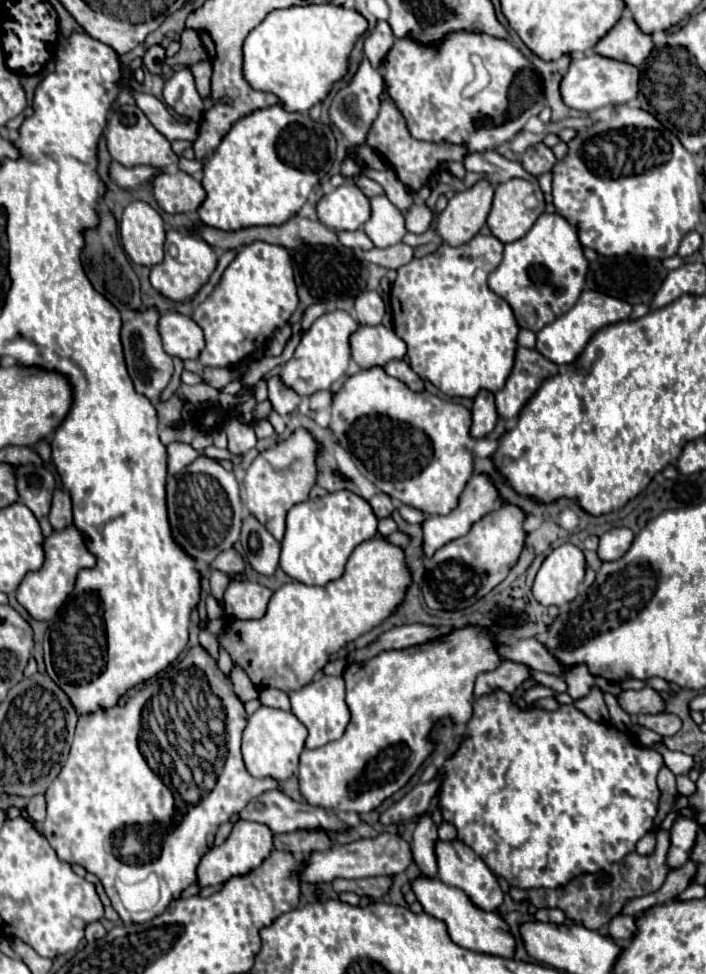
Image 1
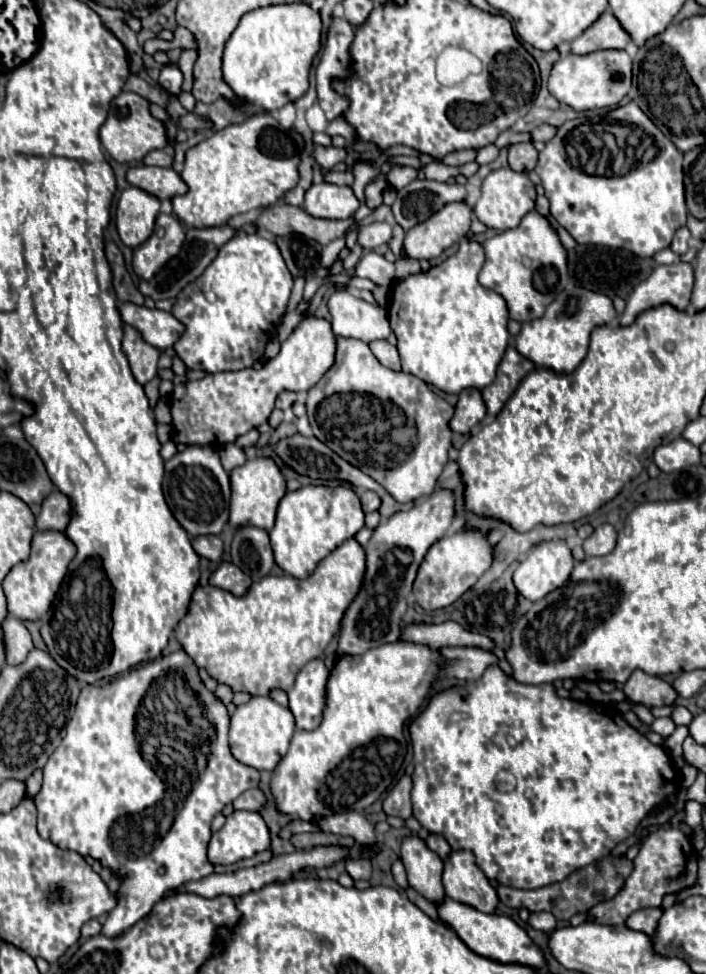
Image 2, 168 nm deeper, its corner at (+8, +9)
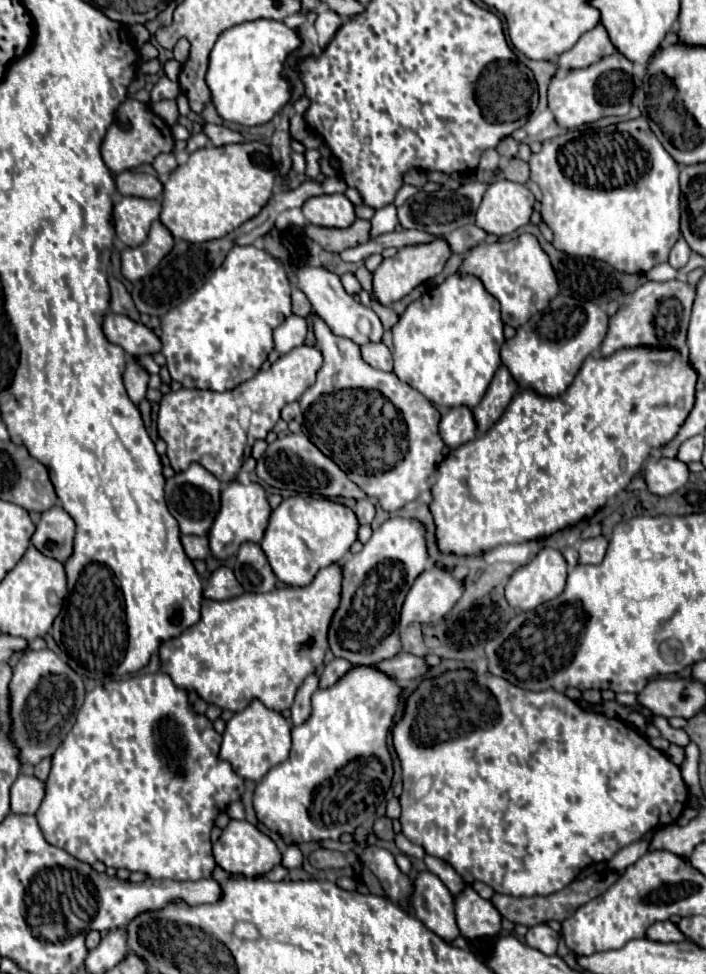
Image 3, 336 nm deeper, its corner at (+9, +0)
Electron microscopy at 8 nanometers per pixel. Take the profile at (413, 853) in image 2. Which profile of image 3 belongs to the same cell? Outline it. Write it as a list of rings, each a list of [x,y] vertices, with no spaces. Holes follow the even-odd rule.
[[[420,872],[414,886],[416,890],[410,896],[412,914],[442,940],[452,942],[460,936],[454,918],[454,898],[442,880],[432,872]]]

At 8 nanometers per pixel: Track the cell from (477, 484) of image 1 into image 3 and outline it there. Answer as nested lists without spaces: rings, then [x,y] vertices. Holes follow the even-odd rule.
[[[390,518],[374,530],[372,538],[358,554],[348,556],[342,568],[342,592],[340,604],[332,616],[328,642],[336,658],[344,658],[352,664],[374,664],[392,658],[400,652],[400,608],[406,592],[416,576],[426,568],[428,552],[424,542],[424,530],[418,520]]]

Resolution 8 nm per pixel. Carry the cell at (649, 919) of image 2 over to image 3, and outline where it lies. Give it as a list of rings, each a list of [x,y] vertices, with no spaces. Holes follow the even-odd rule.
[[[670,920],[656,922],[654,926],[650,926],[648,928],[648,938],[658,940],[658,942],[684,942],[686,940],[686,936]]]

